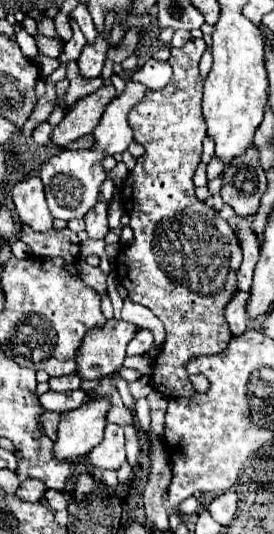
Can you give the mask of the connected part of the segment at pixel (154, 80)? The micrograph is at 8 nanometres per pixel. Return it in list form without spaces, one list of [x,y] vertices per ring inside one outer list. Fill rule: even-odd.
[[[150,58],[142,68],[138,68],[138,70],[132,74],[132,80],[146,84],[148,90],[164,88],[170,78],[172,78],[172,68],[170,68],[170,64],[168,64],[168,62],[156,62],[154,58]]]

